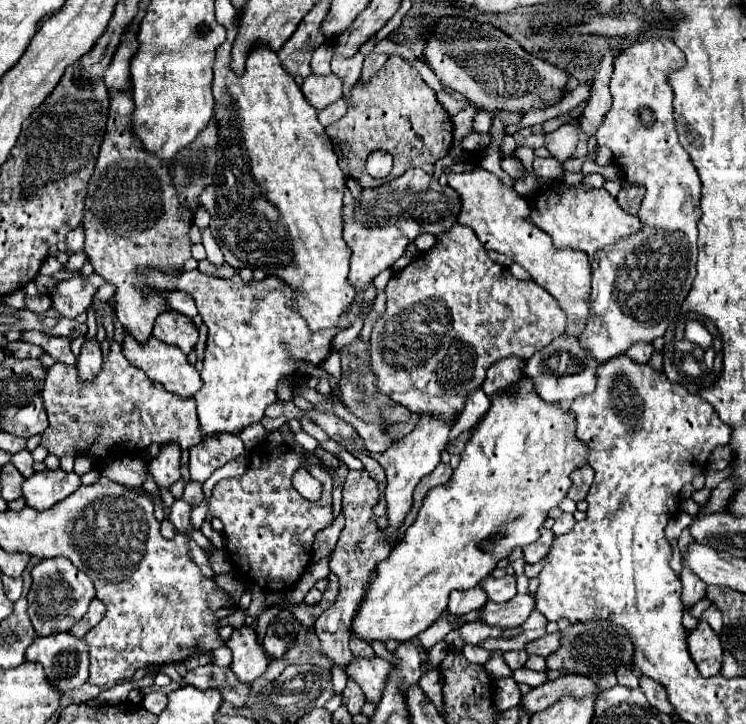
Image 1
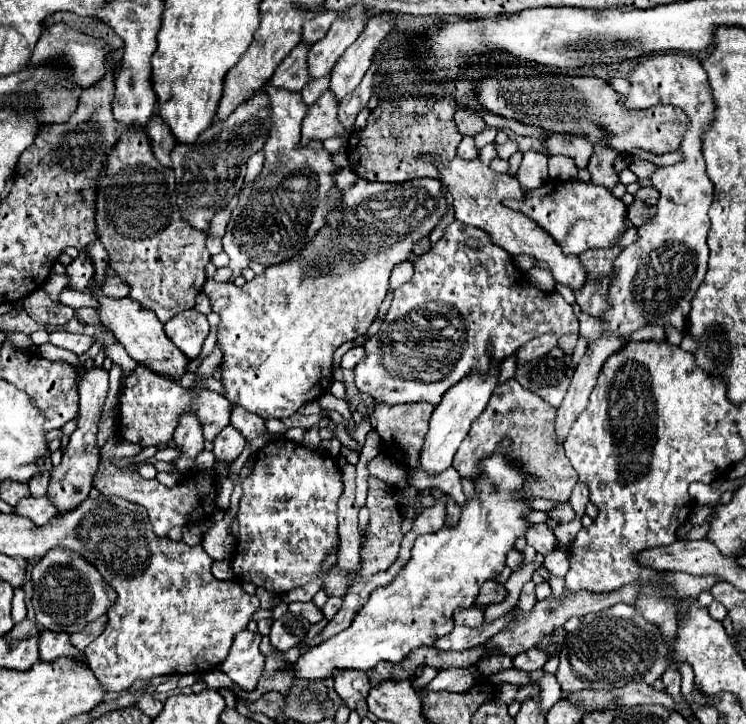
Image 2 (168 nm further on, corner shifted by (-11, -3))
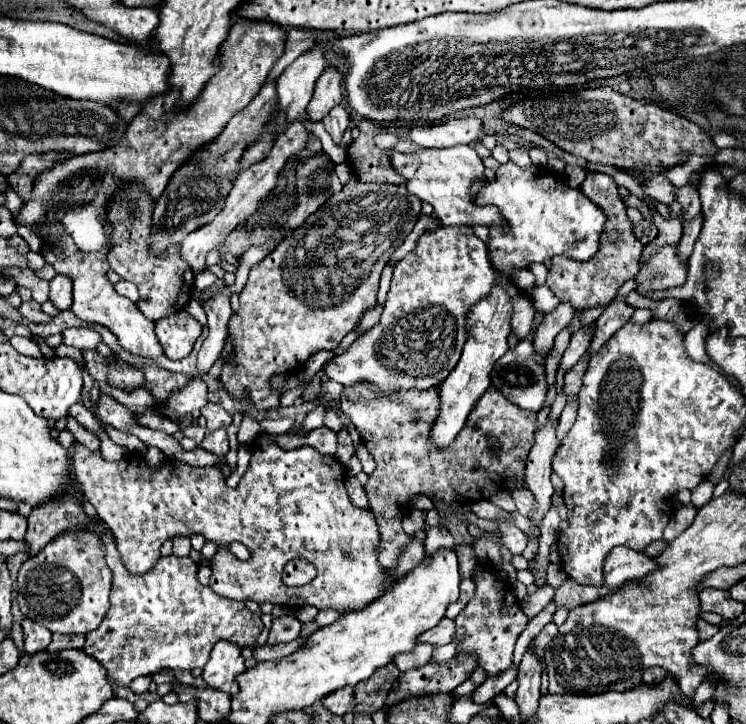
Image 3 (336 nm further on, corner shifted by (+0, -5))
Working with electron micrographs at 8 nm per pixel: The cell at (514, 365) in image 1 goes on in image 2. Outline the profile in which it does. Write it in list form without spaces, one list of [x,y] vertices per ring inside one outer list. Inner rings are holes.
[[[543,335],[543,337],[537,337],[533,341],[529,341],[527,345],[523,345],[519,351],[517,351],[517,365],[523,365],[527,361],[535,361],[543,355],[547,355],[553,347],[557,345],[557,337],[555,335]]]

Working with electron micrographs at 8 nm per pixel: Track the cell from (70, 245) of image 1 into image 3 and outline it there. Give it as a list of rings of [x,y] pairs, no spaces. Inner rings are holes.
[[[56,275],[50,281],[50,301],[58,311],[66,311],[72,305],[72,281],[64,275]]]

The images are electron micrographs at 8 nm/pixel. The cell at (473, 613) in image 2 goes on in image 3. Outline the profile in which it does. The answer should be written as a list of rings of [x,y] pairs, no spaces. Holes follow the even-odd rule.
[[[442,619],[436,627],[424,631],[424,635],[420,635],[420,643],[432,643],[432,647],[442,647],[446,643],[450,643],[454,637],[454,621],[452,619]]]

